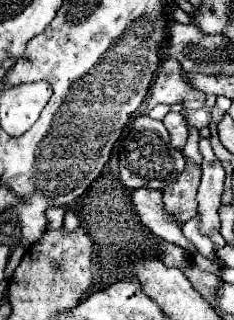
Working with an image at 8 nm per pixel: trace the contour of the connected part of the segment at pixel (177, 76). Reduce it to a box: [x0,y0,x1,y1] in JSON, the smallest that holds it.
[145,57,215,113]

